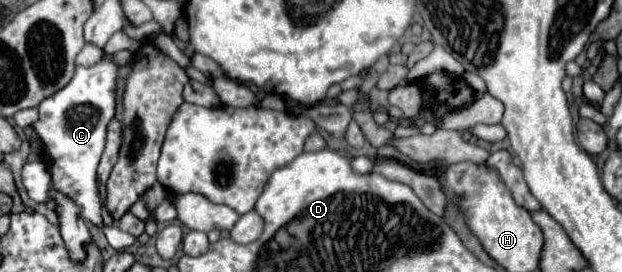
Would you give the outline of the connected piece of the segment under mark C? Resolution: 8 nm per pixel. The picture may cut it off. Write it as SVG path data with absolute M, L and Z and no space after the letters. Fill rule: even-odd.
M109 54L93 66L77 66L73 80L63 90L39 104L39 120L33 124L53 160L49 162L53 186L57 186L57 190L63 194L69 194L69 198L81 206L81 216L91 220L95 226L103 226L103 204L97 194L97 164L105 148L107 124L115 116L117 72L119 66Z

